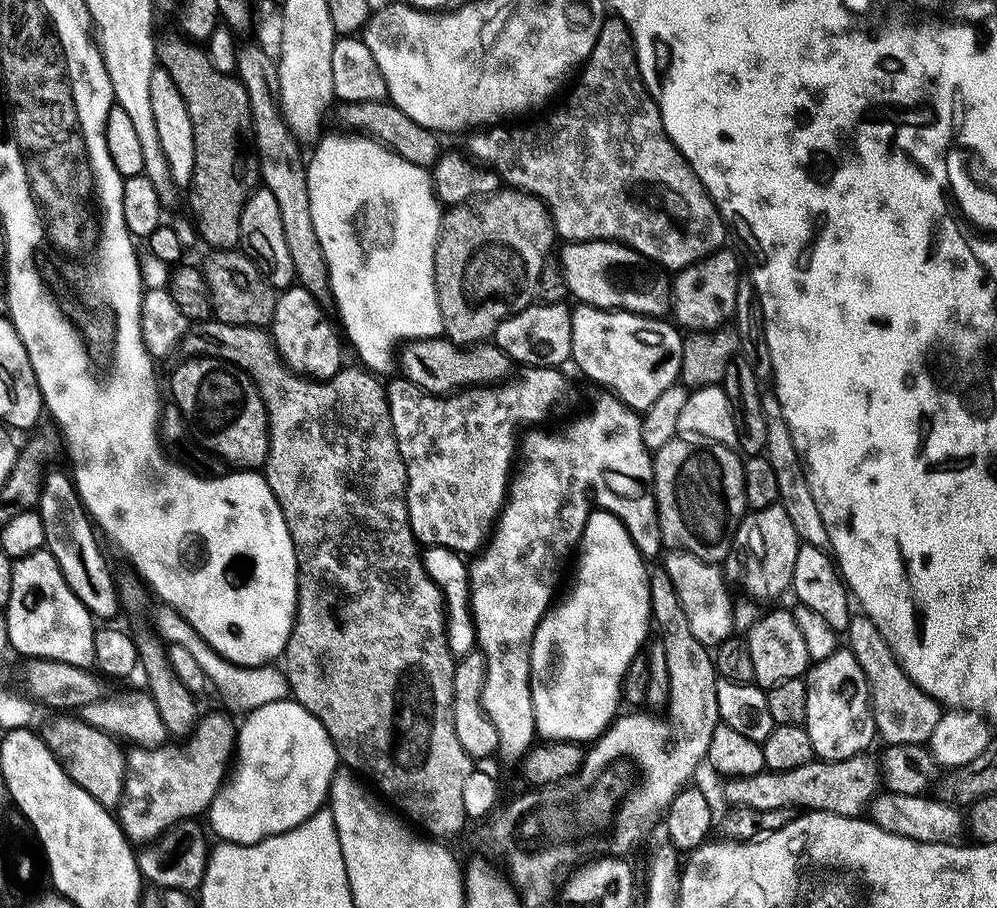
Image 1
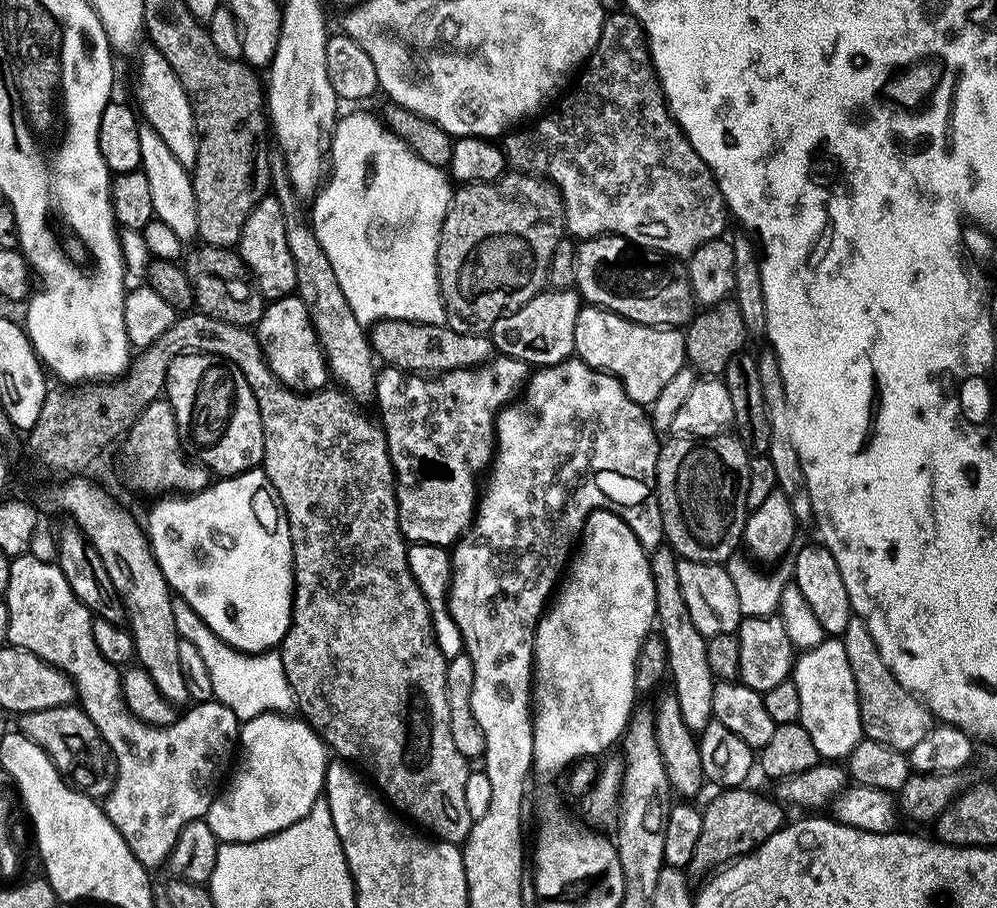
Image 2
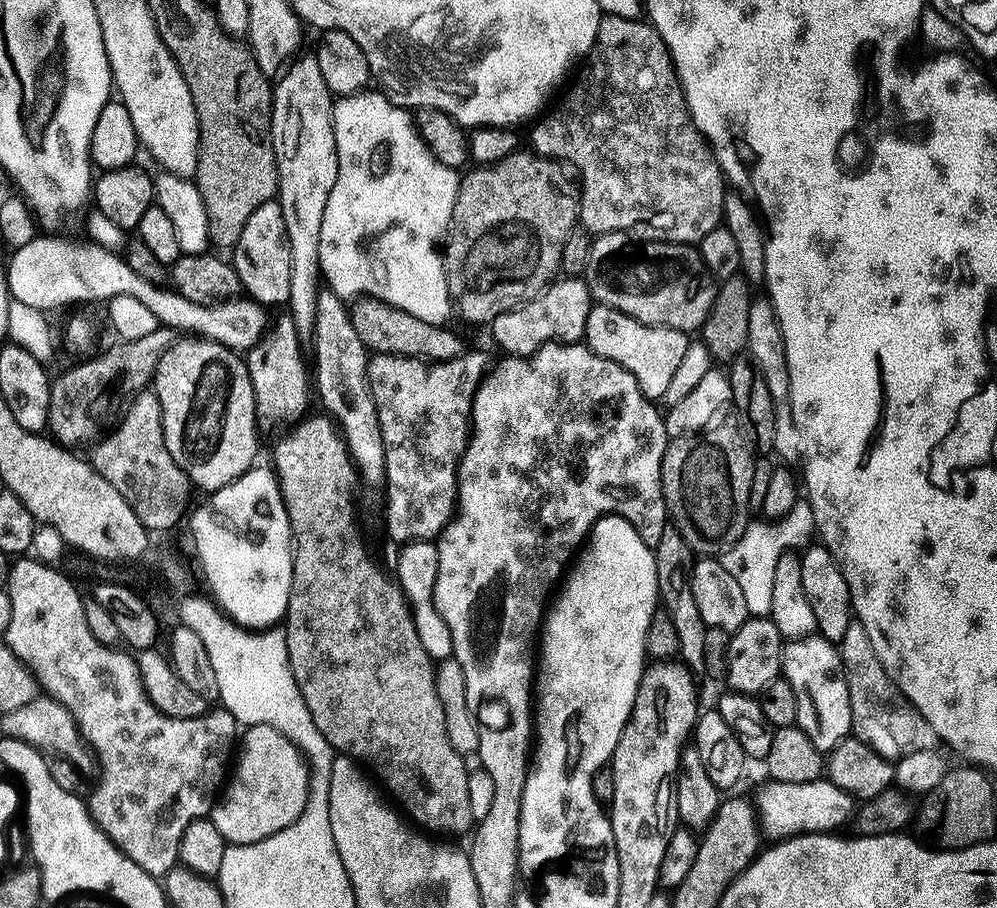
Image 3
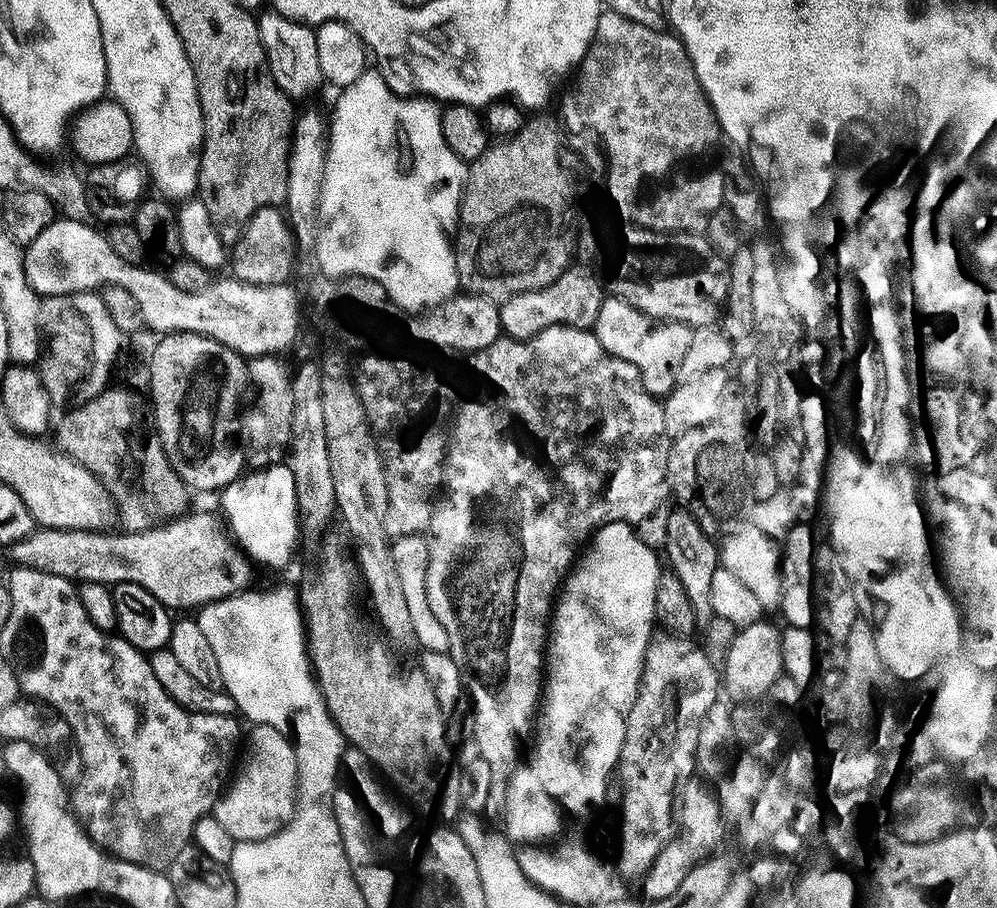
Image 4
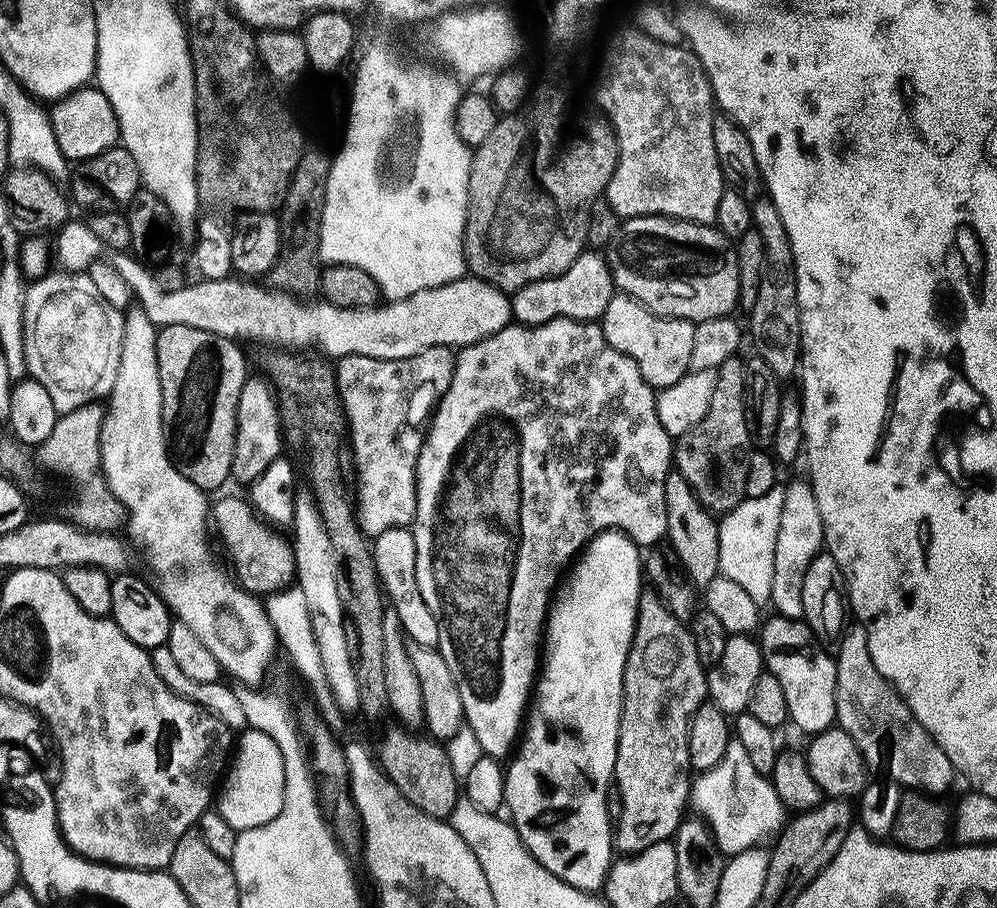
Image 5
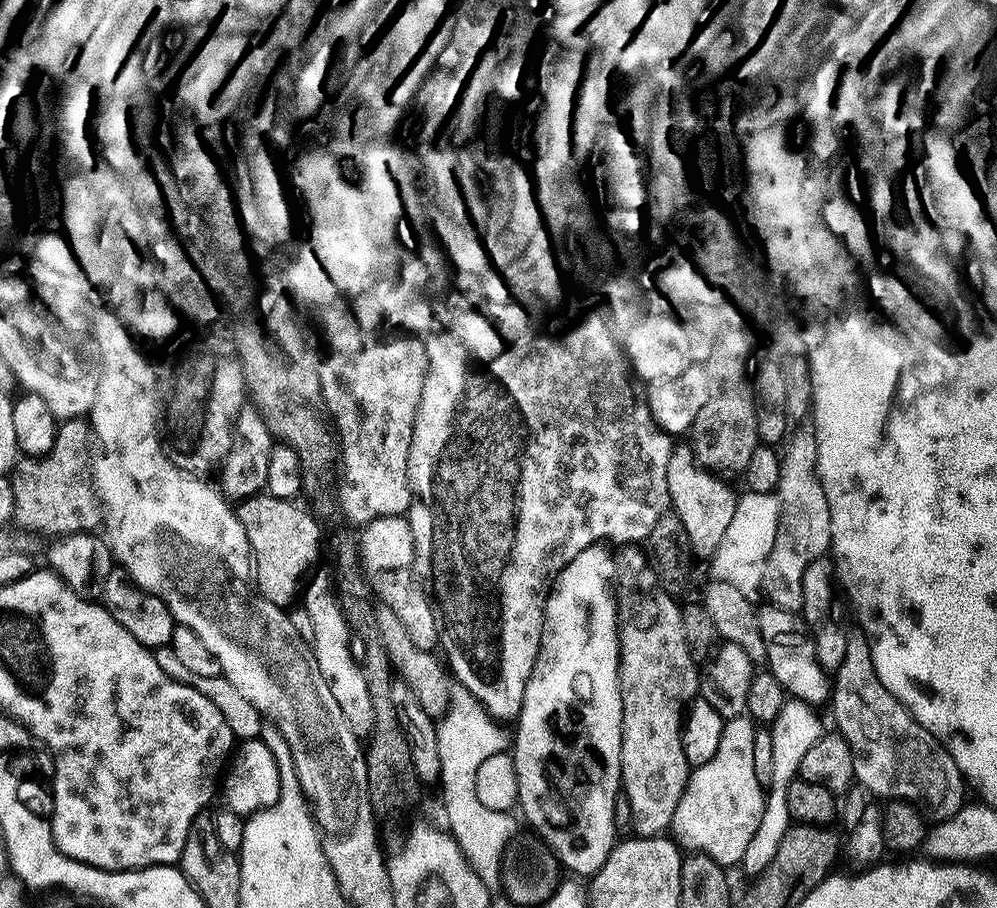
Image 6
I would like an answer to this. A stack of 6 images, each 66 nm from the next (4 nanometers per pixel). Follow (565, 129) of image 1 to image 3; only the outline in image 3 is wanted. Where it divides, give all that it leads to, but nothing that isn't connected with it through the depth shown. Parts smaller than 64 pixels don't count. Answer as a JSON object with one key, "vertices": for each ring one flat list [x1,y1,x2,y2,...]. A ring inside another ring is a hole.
{"vertices":[[605,15,598,26,598,38,594,42,591,54,587,56,583,68,584,73,580,77,578,77,579,75,575,77,575,80,577,79,576,85,572,89,570,89,571,87,567,89,567,92,569,92,568,97,564,100,564,105,549,120,541,119,535,125,537,128,532,132,533,145,531,144,536,155,547,156,549,160,557,162,569,160,580,171,580,180,578,176,580,224,589,233,596,236,604,236,608,232,626,232,635,236,638,240,657,240,663,244,699,246,711,231,725,223,726,177,720,168,720,163,716,161,716,153,713,152,712,145,704,139,704,135,698,131,696,123,692,121,692,115,684,97,684,88,681,86,676,73,676,63,672,61,672,55,666,46,666,42,660,37,658,30,643,19,631,20,630,18]]}

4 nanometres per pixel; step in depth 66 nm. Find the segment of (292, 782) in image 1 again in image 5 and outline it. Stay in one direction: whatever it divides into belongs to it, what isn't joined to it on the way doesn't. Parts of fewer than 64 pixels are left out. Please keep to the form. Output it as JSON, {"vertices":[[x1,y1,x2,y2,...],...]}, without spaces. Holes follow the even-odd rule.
{"vertices":[[255,730,239,737,230,767,218,792,218,811,237,834,266,826,282,814,286,802,286,764,282,750,274,746,274,738],[245,735,245,736,244,736]]}

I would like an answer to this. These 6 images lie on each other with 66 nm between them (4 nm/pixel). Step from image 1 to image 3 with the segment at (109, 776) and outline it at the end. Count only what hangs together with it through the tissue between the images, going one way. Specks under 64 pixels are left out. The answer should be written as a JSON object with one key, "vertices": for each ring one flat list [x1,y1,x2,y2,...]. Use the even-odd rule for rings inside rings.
{"vertices":[[39,695,38,699,29,705,19,707,13,712,3,713,2,720,4,720,3,735,10,740,26,742,26,746,38,750,38,754,42,754,42,758,52,765,54,782,58,782,62,790,80,794,83,793,84,787,87,789,97,779,96,754,84,741,84,735,76,724,74,714,70,714,66,706,59,704,51,696]]}

